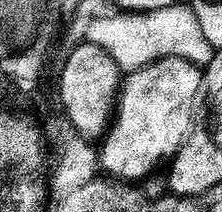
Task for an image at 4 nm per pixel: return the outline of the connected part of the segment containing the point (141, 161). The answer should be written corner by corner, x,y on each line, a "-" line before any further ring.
161,55
158,61
153,61
150,65
145,65
142,69
137,69
134,73
126,72
124,74
123,80
119,86
119,92
115,97
115,112
112,114
111,119
113,119
113,126
109,129
109,134
101,141
101,149
99,148
99,165
103,170
106,169
113,177
122,177
125,181
134,181
134,183
140,182
142,179
150,176
154,172
153,169
156,167
160,161
168,162
170,158
176,154
177,150
180,149
181,144
184,143
186,137
189,136
190,129
193,128
193,115
195,112
195,106
197,103
197,94
201,91
201,75
202,70
200,68
196,69
191,62
188,61
188,56
185,55

